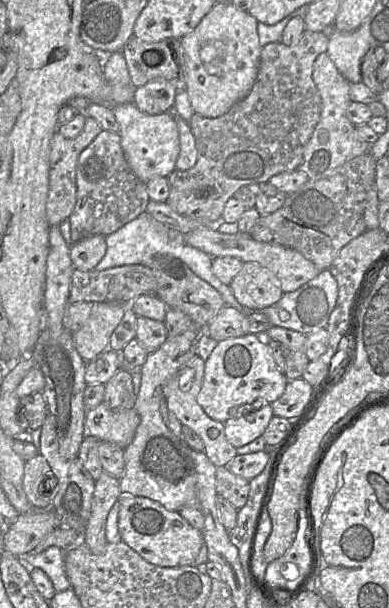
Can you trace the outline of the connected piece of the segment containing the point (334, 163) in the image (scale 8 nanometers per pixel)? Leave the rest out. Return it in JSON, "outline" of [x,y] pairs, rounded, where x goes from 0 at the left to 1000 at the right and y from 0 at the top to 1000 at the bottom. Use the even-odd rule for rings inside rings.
{"outline":[[[838,86],[823,89],[805,107],[805,133],[828,164],[820,201],[779,247],[779,266],[766,280],[789,286],[792,296],[820,296],[848,289],[889,265],[951,250],[954,237],[931,229],[889,183],[902,169],[902,137],[869,117]]]}

